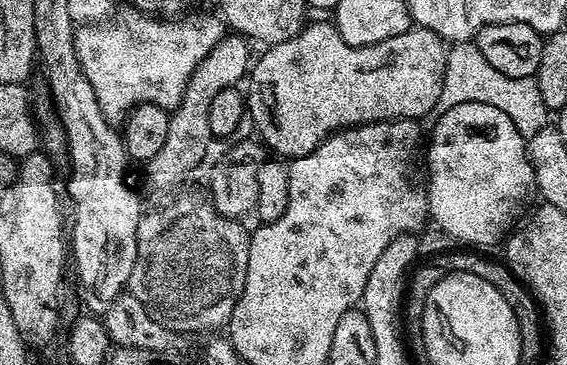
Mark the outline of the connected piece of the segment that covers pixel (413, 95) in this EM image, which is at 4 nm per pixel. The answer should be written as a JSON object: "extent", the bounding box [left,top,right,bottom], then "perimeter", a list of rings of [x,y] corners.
{"extent":[247,21,446,161],"perimeter":[[[313,21],[301,28],[301,34],[266,46],[258,59],[256,56],[247,75],[247,114],[260,142],[274,156],[289,161],[311,153],[329,135],[347,127],[378,123],[384,119],[421,121],[443,90],[446,50],[446,40],[425,27],[414,26],[407,33],[399,33],[399,37],[387,37],[387,41],[375,45],[352,47],[339,37],[339,29],[332,22]]]}

